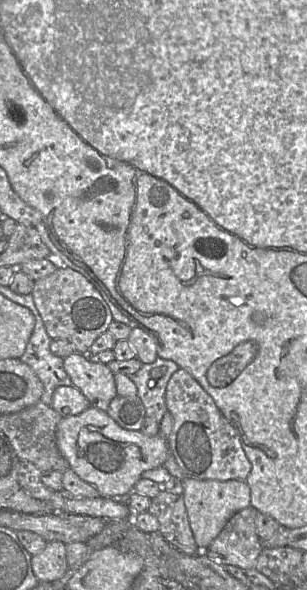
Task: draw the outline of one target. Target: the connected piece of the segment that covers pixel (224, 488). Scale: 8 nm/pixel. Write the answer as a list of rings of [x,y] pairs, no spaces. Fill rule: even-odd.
[[[186,477],[183,480],[183,499],[190,526],[200,550],[205,550],[218,536],[228,520],[240,510],[251,506],[251,491],[246,481],[198,480]]]

